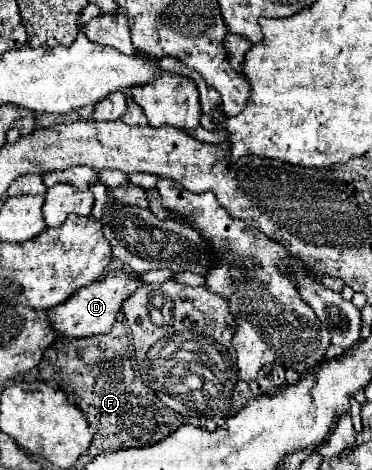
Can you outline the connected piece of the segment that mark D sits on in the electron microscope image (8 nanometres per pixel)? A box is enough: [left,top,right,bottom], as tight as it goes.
[47,269,143,337]

